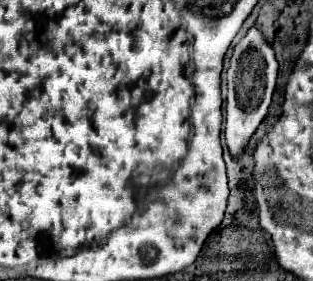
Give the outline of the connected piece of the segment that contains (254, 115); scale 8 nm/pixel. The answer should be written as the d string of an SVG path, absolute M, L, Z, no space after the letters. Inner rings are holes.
M253 26L247 36L235 46L229 70L227 70L227 118L225 118L225 140L231 156L237 160L243 152L257 126L267 114L271 96L277 82L277 60L273 48L263 40L261 32Z

